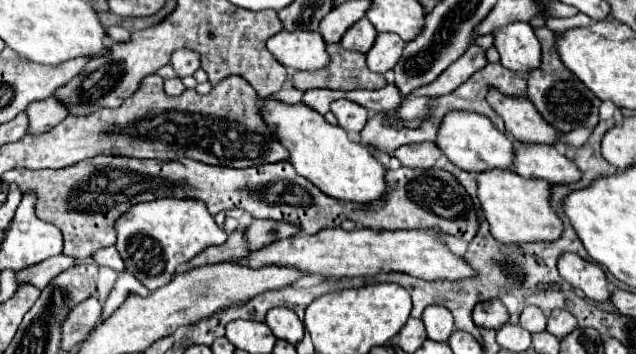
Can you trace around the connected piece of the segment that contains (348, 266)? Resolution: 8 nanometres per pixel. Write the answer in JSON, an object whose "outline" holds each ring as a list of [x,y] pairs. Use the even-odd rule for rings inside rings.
{"outline":[[[322,229],[314,235],[292,235],[288,239],[272,241],[264,249],[252,251],[248,257],[240,261],[232,261],[246,267],[294,267],[308,275],[322,275],[324,279],[342,279],[342,277],[362,277],[362,275],[376,275],[376,273],[390,273],[402,271],[426,281],[436,279],[462,279],[472,277],[472,267],[462,259],[450,253],[450,249],[436,237],[434,231],[374,231],[374,229],[356,229],[344,231],[336,229]]]}

